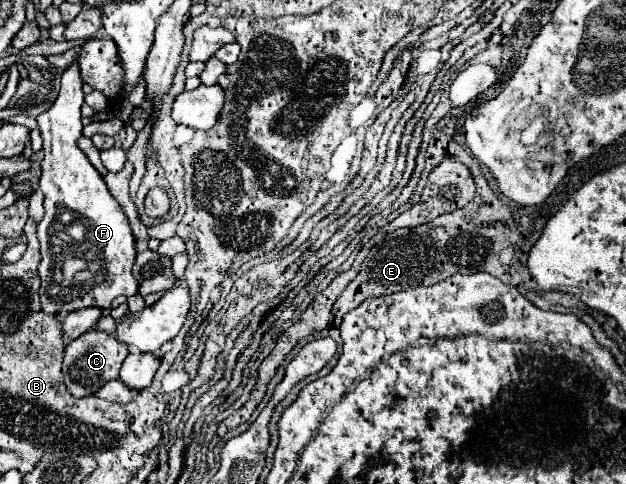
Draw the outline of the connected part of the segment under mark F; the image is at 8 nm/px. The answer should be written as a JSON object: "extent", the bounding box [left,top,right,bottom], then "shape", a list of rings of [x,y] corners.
{"extent":[37,62,139,314],"shape":[[[75,62],[61,76],[61,92],[55,104],[37,116],[45,152],[39,180],[39,188],[45,194],[45,216],[37,226],[43,256],[39,264],[39,294],[47,314],[73,312],[87,306],[109,308],[113,298],[139,292],[139,282],[131,272],[137,250],[129,220],[109,194],[101,174],[77,146],[77,140],[83,136],[81,86],[83,80]]]}

